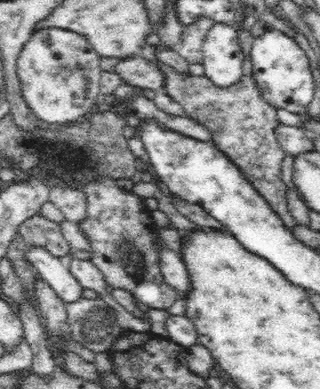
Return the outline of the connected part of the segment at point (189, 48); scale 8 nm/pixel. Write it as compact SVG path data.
M200 17L191 25L184 26L181 41L174 51L190 64L200 64L203 61L203 42L208 30L215 22L208 17Z

